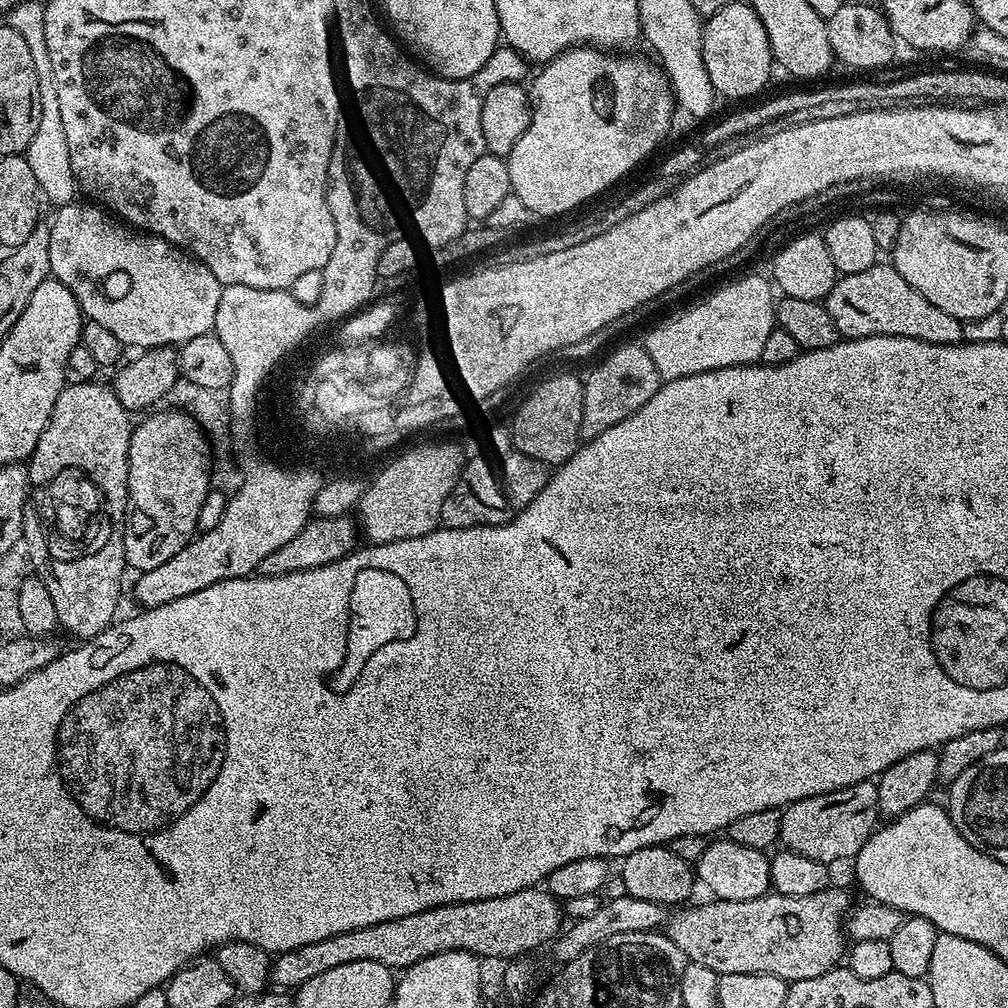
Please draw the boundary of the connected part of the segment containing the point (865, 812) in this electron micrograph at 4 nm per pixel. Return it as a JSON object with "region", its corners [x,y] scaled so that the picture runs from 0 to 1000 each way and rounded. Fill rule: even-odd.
{"region":[[[856,774],[847,780],[827,784],[823,788],[812,788],[808,792],[796,792],[775,805],[775,823],[773,836],[788,847],[808,851],[812,855],[825,859],[828,853],[844,854],[855,843],[857,836],[865,829],[874,813],[871,800],[871,784],[865,774]]]}

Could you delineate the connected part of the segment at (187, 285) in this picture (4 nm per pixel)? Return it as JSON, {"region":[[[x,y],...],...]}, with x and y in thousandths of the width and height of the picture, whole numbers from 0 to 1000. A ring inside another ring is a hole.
{"region":[[[72,200],[59,203],[55,207],[56,215],[48,222],[50,232],[50,264],[54,268],[55,277],[62,281],[73,292],[77,300],[80,311],[86,316],[97,319],[100,323],[105,323],[105,327],[110,327],[113,335],[117,335],[120,341],[131,347],[146,347],[148,345],[165,345],[168,343],[178,343],[185,340],[188,335],[196,335],[200,331],[210,329],[214,323],[214,313],[216,312],[216,296],[218,295],[219,283],[208,268],[196,258],[191,258],[189,254],[181,246],[175,246],[169,240],[165,240],[160,234],[148,234],[122,220],[114,213],[108,212],[102,205],[91,200]]]}

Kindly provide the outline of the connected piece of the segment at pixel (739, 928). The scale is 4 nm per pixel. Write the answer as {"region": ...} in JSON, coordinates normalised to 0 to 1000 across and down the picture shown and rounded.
{"region":[[[822,879],[816,881],[812,887],[807,889],[778,889],[775,885],[767,884],[756,891],[744,891],[740,895],[728,895],[727,893],[703,892],[703,897],[694,897],[691,901],[683,901],[687,899],[676,900],[667,908],[664,908],[661,914],[661,927],[669,935],[680,948],[686,954],[696,954],[696,958],[704,958],[704,962],[708,962],[714,968],[720,966],[760,966],[761,968],[771,968],[780,974],[788,972],[799,972],[800,970],[812,970],[812,966],[819,966],[825,960],[830,959],[834,955],[835,949],[839,944],[839,910],[843,905],[843,896],[841,897],[841,889],[833,881]]]}

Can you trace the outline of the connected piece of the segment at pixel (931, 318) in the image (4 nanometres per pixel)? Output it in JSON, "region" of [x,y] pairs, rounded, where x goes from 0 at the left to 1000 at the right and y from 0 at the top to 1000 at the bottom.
{"region":[[[870,260],[859,268],[836,272],[823,288],[819,305],[834,334],[850,337],[860,333],[898,333],[928,341],[950,341],[956,337],[956,321],[950,315],[919,300],[884,261]]]}

